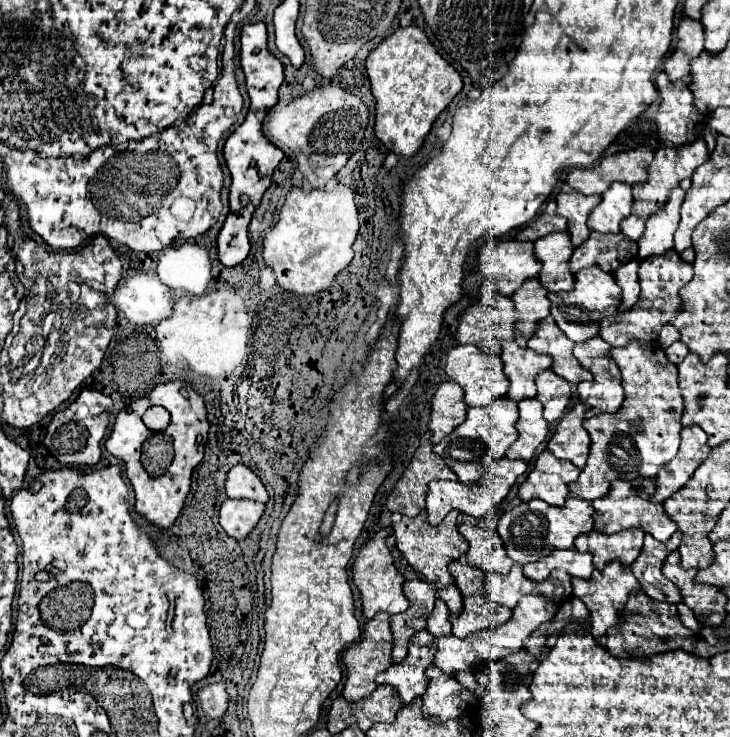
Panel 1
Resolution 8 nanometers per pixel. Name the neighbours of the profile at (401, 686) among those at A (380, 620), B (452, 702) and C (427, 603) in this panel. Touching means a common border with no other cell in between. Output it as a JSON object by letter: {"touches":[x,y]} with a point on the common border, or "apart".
{"A":{"touches":[380,672]},"B":{"touches":[426,678]},"C":{"touches":[407,647]}}

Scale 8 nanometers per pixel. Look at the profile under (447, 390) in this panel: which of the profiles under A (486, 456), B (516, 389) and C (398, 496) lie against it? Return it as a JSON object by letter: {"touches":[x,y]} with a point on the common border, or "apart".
{"A":{"touches":[455,429]},"B":"apart","C":{"touches":[430,437]}}

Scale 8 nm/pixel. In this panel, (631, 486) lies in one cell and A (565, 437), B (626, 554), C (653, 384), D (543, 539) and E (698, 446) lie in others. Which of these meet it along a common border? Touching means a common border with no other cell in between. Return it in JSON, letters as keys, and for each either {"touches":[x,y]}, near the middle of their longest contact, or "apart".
{"A":"apart","B":{"touches":[619,531]},"C":{"touches":[617,479]},"D":{"touches":[592,515]},"E":{"touches":[654,493]}}

